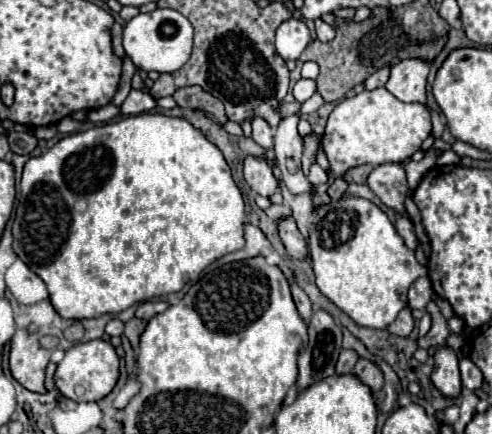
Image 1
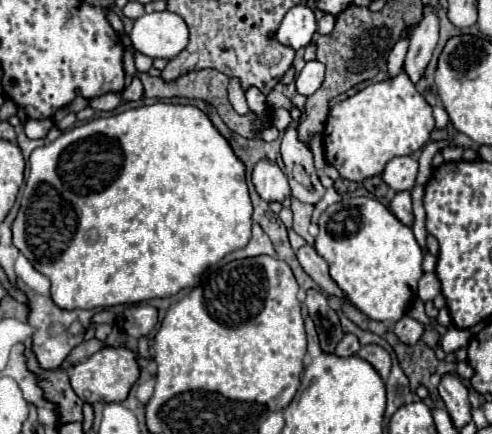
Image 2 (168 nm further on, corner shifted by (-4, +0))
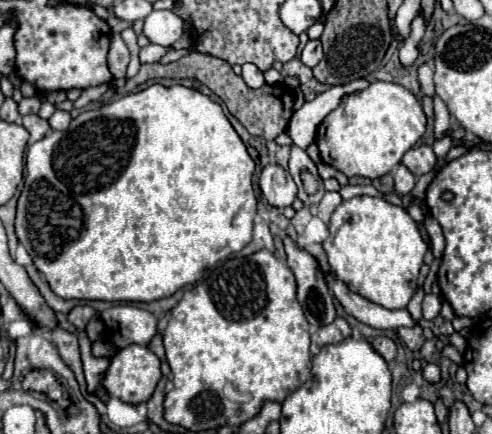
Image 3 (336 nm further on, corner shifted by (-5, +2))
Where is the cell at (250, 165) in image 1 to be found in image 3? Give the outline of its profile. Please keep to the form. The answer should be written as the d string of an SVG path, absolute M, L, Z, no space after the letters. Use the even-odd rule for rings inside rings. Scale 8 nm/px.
M268 164L262 168L258 186L260 186L264 198L276 208L290 206L296 198L296 184L294 184L292 176L278 164Z

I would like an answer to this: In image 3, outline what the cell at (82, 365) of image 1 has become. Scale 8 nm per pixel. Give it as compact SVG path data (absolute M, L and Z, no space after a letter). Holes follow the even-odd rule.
M130 344L122 348L102 376L102 386L110 398L128 404L146 402L160 380L160 360L148 346Z

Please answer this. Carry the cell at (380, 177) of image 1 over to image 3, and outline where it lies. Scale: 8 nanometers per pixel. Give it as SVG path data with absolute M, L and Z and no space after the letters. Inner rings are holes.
M414 146L410 148L404 158L402 158L402 164L418 178L422 174L428 174L436 168L436 154L432 152L432 146Z

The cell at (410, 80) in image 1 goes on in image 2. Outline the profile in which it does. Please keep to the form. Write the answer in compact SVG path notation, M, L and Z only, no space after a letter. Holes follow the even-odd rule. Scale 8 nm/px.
M425 6L421 22L413 28L409 52L405 58L405 70L411 78L411 82L417 82L423 76L423 70L431 60L431 54L437 46L437 40L439 40L437 12L433 6Z

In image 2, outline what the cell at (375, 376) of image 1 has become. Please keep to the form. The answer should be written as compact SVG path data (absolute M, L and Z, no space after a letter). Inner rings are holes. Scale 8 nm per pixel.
M367 344L367 346L363 346L357 354L359 354L361 358L365 358L365 360L381 374L383 380L389 376L391 356L389 356L389 352L387 352L383 346L379 346L379 344Z

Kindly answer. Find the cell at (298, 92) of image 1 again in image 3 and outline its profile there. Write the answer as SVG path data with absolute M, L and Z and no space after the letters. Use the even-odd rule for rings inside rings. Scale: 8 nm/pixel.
M310 40L304 50L302 50L302 62L308 66L308 68L314 68L320 60L322 60L322 44L320 40Z

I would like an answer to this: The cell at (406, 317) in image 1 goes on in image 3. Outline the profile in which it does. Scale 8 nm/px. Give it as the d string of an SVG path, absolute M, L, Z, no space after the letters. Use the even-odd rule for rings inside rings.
M416 324L412 328L398 328L398 336L404 340L404 344L410 350L420 350L424 344L424 334L422 334L420 324Z

